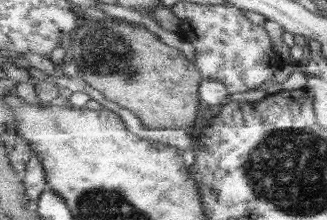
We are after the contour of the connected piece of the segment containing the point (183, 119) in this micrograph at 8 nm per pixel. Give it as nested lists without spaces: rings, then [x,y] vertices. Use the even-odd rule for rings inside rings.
[[[88,19],[85,21],[81,21],[79,28],[76,32],[71,35],[71,43],[70,48],[73,51],[73,63],[78,65],[80,69],[80,74],[90,86],[96,88],[104,94],[104,96],[111,100],[112,102],[116,102],[120,106],[127,108],[134,112],[134,114],[140,116],[142,122],[144,122],[144,126],[148,129],[188,129],[194,127],[194,122],[196,122],[196,118],[198,118],[198,106],[200,106],[200,86],[203,82],[203,76],[195,66],[193,62],[190,62],[184,54],[180,53],[180,50],[176,50],[172,46],[168,46],[168,44],[164,44],[154,32],[150,32],[150,30],[146,30],[145,27],[134,27],[132,24],[124,21],[116,21],[114,19],[102,19],[98,20]]]

